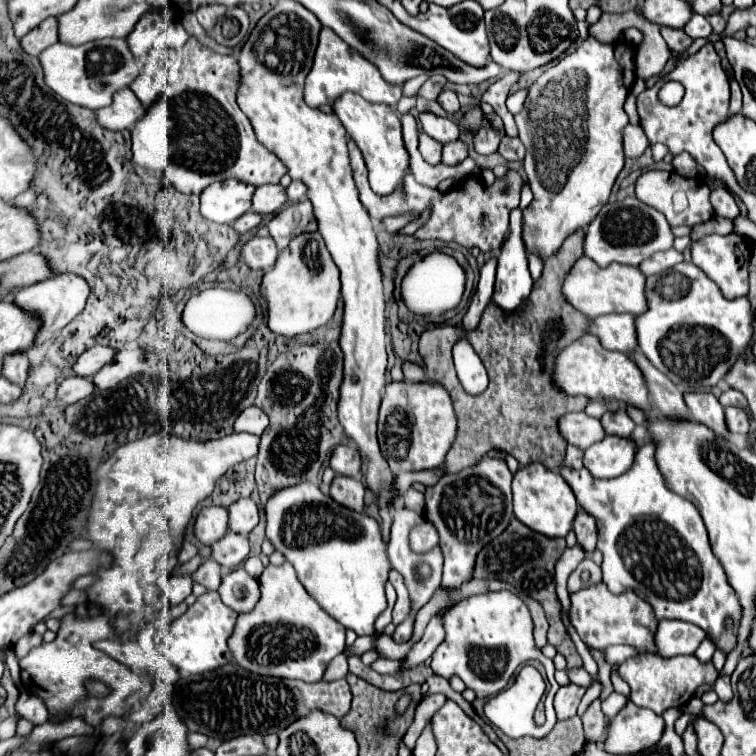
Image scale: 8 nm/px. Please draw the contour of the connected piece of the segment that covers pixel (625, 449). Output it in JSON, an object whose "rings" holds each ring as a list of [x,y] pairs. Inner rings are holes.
{"rings":[[[606,436],[584,450],[584,466],[598,478],[616,478],[628,472],[636,458],[636,442],[632,438]]]}

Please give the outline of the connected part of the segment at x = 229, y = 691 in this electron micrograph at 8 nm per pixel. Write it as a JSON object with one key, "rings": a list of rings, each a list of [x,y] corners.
{"rings":[[[234,662],[224,664],[212,672],[182,678],[172,690],[172,704],[186,728],[190,732],[214,736],[222,742],[242,734],[276,734],[288,728],[294,720],[308,716],[312,710],[342,718],[350,710],[350,700],[352,694],[346,680],[320,680],[316,684],[306,684],[300,680],[258,676],[246,672]]]}

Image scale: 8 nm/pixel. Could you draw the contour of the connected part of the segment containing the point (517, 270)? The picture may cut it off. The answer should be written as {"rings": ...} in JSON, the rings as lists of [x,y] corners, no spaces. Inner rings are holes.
{"rings":[[[514,208],[510,212],[510,230],[498,256],[492,302],[502,310],[512,312],[530,296],[530,290],[532,278],[528,272],[528,258],[522,242],[522,210]]]}

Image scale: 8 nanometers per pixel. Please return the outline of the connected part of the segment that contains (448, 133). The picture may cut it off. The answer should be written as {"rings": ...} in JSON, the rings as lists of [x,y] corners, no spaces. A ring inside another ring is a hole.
{"rings":[[[426,112],[426,114],[420,114],[418,120],[420,120],[422,130],[442,144],[448,144],[448,142],[454,142],[460,138],[460,128],[450,118],[440,118],[432,112]]]}

